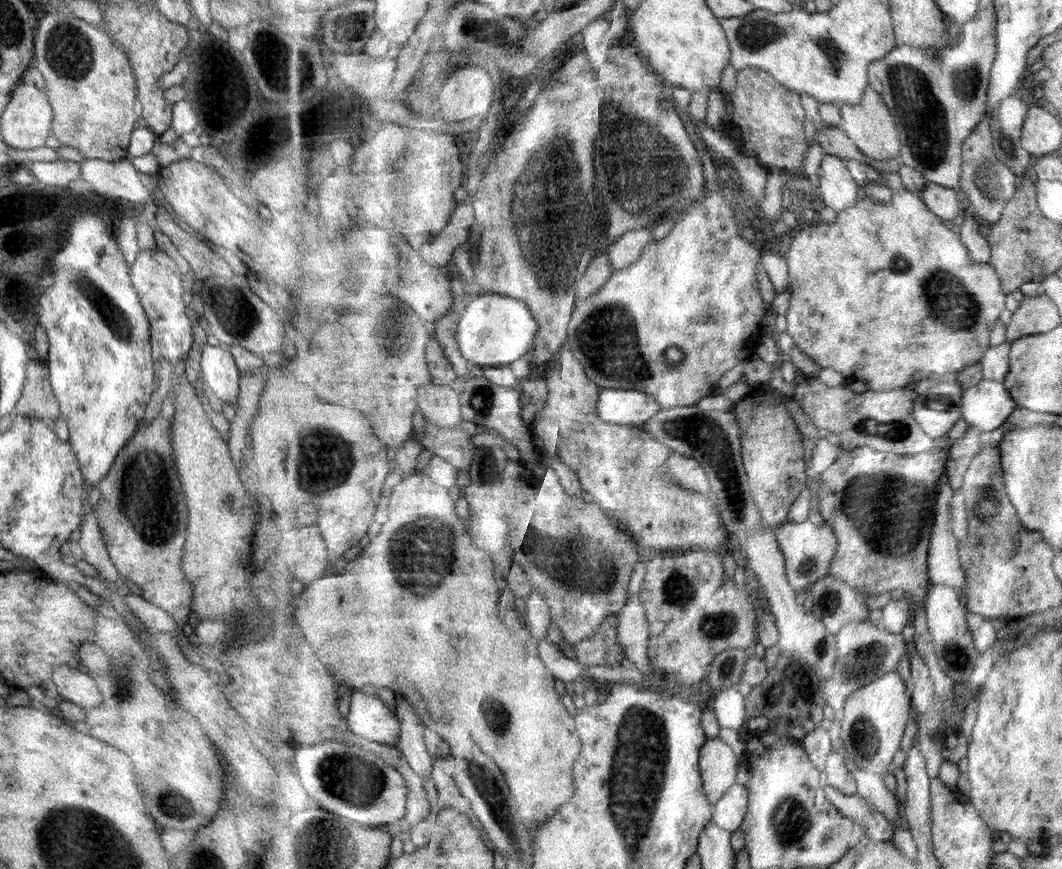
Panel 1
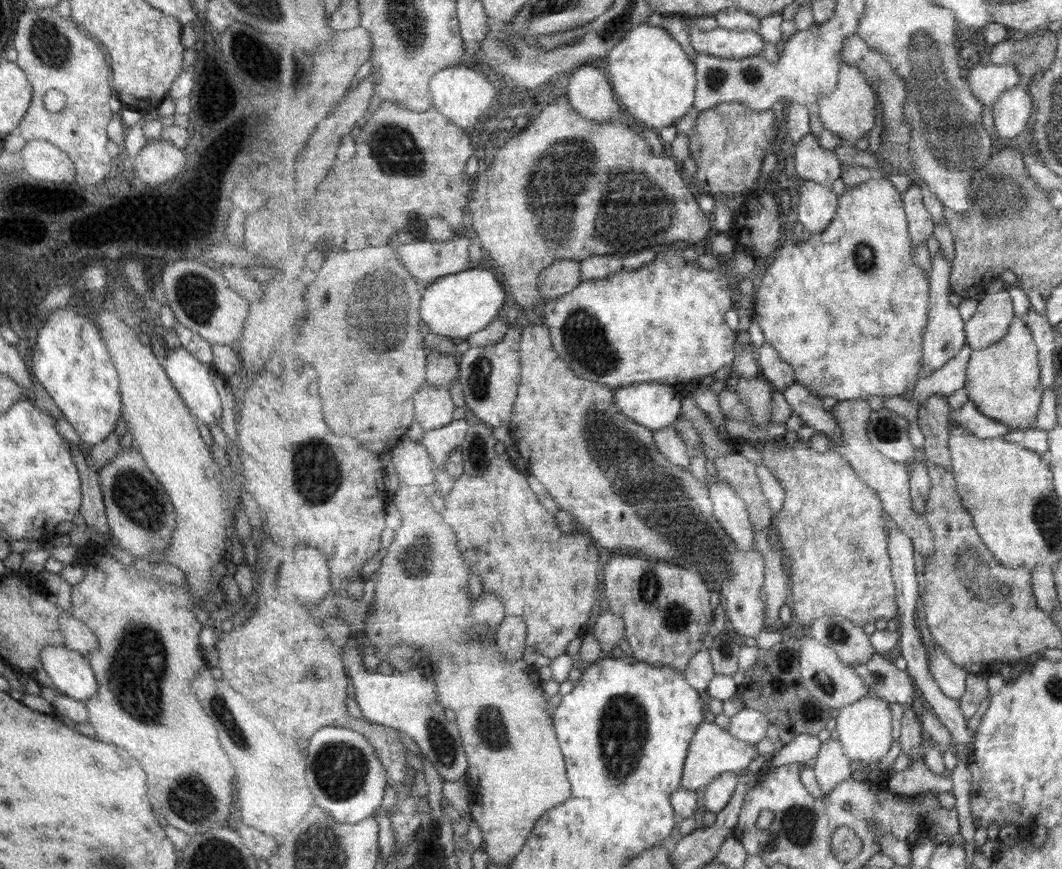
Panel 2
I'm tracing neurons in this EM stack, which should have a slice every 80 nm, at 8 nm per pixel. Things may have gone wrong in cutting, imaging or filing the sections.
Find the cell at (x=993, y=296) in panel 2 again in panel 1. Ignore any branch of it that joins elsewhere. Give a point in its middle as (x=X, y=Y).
(x=1039, y=316)

